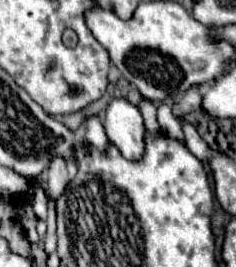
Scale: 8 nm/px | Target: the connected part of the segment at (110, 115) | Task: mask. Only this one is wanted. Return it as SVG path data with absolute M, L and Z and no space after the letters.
M112 99L106 109L104 129L110 143L126 159L138 161L144 155L146 129L136 105L130 105L126 99Z

